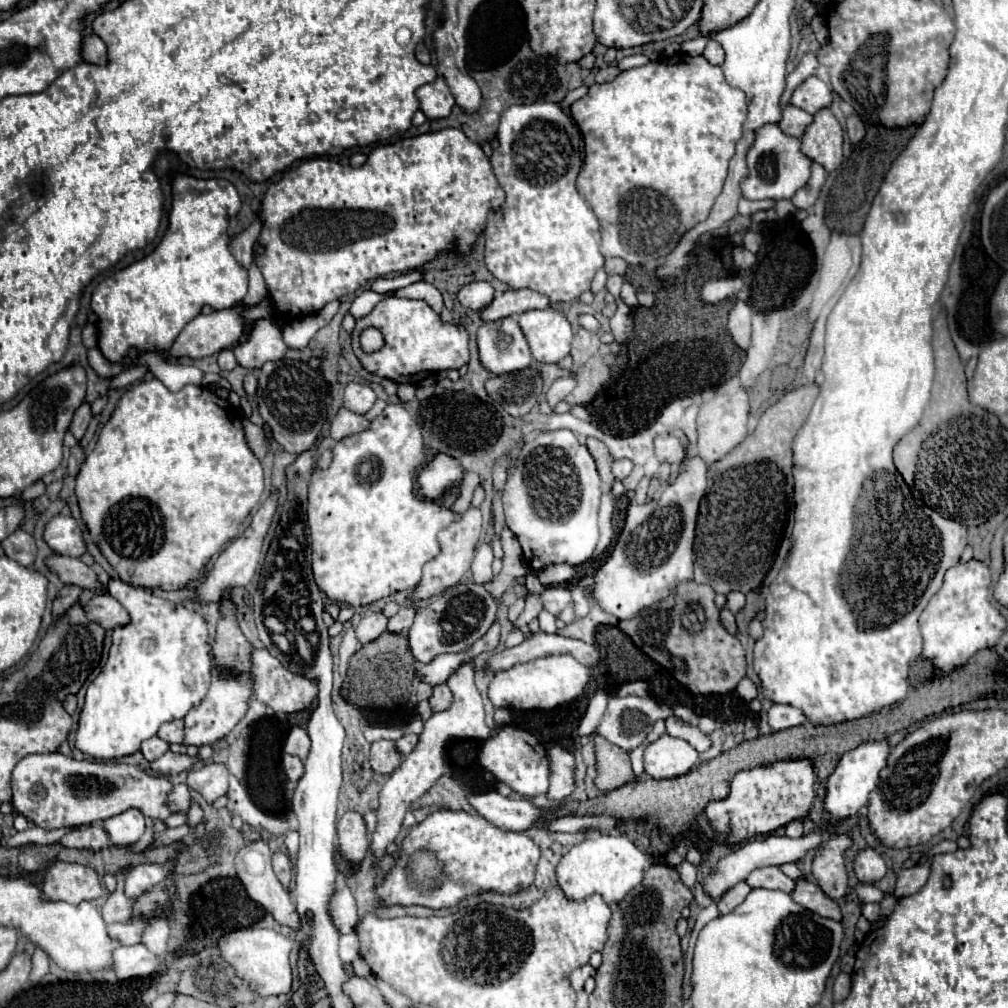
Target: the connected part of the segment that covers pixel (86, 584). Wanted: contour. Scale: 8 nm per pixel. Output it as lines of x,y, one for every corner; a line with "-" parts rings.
54,555
50,559
46,559
46,565
50,567
50,571
54,571
62,583
66,585
76,585
80,589
88,589
88,591
96,591
96,589
104,589
104,585
100,583
98,575
84,565
80,559
76,557
64,557
64,555

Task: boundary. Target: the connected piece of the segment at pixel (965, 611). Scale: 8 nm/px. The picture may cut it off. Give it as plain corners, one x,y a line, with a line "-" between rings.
972,559
946,571
942,589
930,599
920,615
920,631
924,637
922,657
930,659
942,673
964,665
980,649
990,649
998,643
1006,629
1006,619
990,605
990,569

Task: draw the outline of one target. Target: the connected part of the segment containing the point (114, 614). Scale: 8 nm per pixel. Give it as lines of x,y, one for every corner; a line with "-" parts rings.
94,595
86,603
86,615
110,631
116,627
126,627
130,623
128,611
112,595

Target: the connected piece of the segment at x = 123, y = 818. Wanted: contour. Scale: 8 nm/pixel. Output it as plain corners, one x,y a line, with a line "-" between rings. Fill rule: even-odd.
130,809
130,811
124,811
122,815
114,815
114,817
106,819
104,827
114,845
128,847
128,845
134,845
142,837
142,833
146,829
144,821
146,819
138,809

